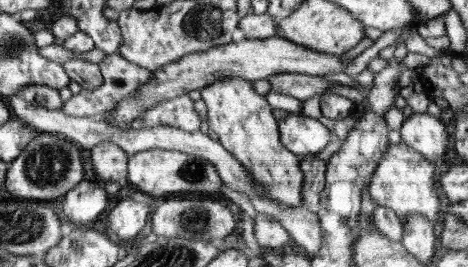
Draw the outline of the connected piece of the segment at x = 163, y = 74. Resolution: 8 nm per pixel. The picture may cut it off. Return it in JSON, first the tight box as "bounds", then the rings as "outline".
{"bounds":[104,36,351,125],"outline":[[[274,36],[262,40],[242,40],[241,42],[230,42],[229,44],[210,48],[208,50],[194,52],[182,56],[177,62],[156,69],[148,83],[140,87],[134,95],[128,95],[128,99],[120,103],[114,112],[108,112],[104,118],[113,121],[114,124],[123,123],[130,125],[140,119],[150,108],[154,108],[162,100],[172,100],[182,94],[188,95],[192,90],[202,90],[218,80],[240,76],[244,80],[264,80],[270,75],[292,73],[293,75],[324,76],[342,71],[351,61],[341,61],[340,57],[318,53],[308,48],[294,45],[291,41],[283,40],[280,36]]]}

